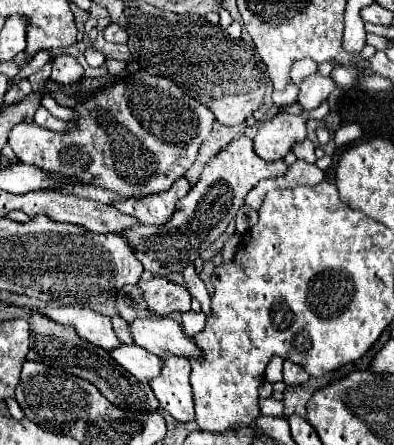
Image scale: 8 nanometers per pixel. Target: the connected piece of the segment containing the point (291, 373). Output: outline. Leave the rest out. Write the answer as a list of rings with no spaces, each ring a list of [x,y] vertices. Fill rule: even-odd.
[[[284,361],[284,383],[286,385],[304,385],[310,379],[310,375],[306,373],[306,369],[302,369],[300,365],[294,365],[292,361]]]

